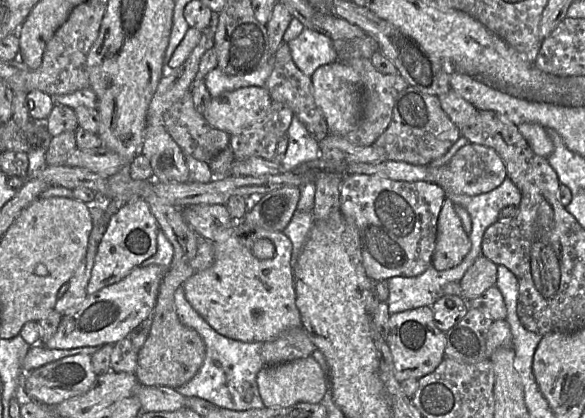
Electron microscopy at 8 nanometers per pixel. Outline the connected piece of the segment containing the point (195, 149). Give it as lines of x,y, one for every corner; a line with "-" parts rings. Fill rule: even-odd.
191,90
175,102
163,115
166,131
181,148
185,155
191,182
208,183
214,179
208,162
212,160
230,143
230,135
211,127
194,106

